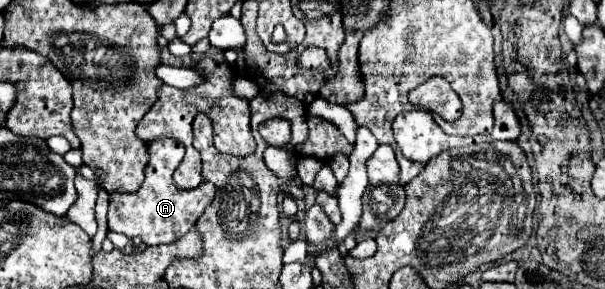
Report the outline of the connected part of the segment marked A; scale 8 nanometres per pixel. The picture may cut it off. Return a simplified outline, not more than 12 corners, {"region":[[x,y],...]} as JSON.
{"region":[[159,137],[145,183],[109,197],[109,229],[148,246],[185,235],[215,195],[172,174],[185,148]]}

